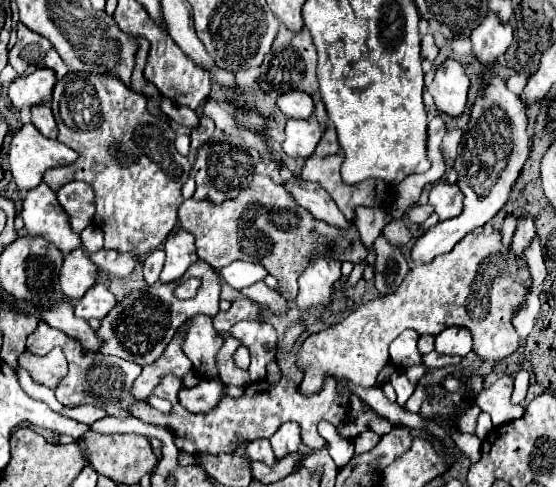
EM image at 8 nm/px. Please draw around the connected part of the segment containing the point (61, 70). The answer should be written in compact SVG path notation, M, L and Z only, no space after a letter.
M52 47L48 53L46 53L46 57L44 57L44 63L46 63L46 67L54 69L58 77L64 77L64 75L68 73L68 65L62 61L62 57L58 55L58 51L56 51L54 47Z

